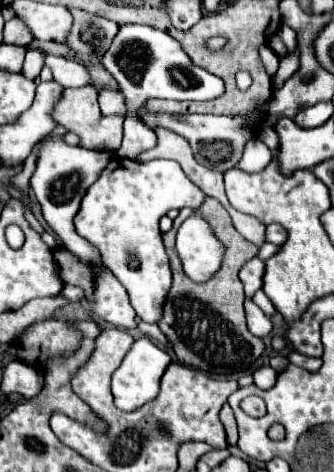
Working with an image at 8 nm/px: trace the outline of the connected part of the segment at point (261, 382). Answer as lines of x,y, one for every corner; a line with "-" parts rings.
263,365
259,367
255,373
253,373
253,381
259,389
269,389
275,385
275,379
277,379
277,371
271,369
269,365

